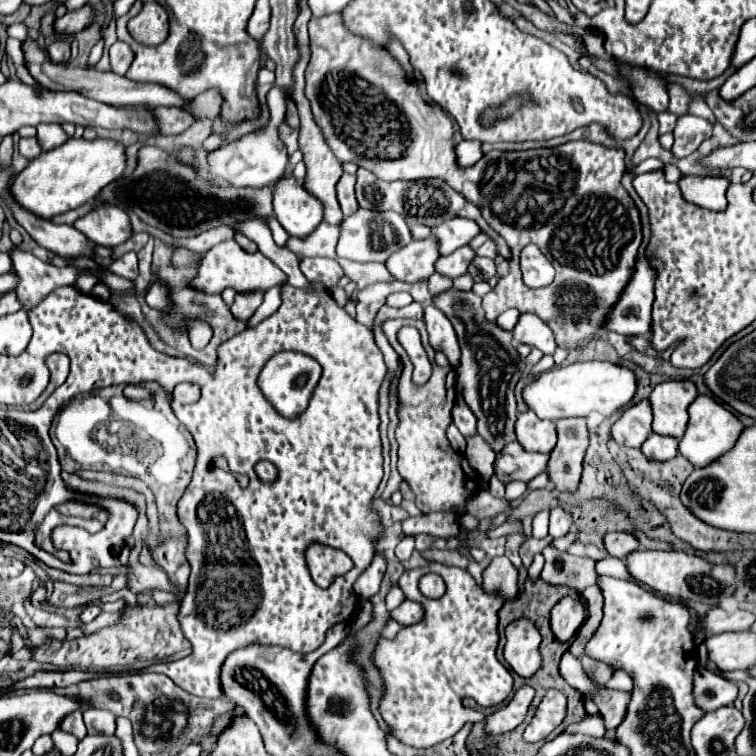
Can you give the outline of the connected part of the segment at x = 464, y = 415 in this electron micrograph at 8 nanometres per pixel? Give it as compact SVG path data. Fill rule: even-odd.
M458 397L456 399L456 405L452 409L452 419L454 419L454 425L464 433L464 435L470 435L470 431L476 431L476 417L474 413L470 411L470 407L466 407L464 399Z

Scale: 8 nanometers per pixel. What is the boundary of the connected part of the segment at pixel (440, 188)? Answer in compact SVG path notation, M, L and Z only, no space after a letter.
M358 169L358 181L356 181L356 199L360 207L374 209L374 211L396 211L406 219L412 219L412 225L420 223L426 227L436 227L438 223L452 219L452 217L464 217L470 221L476 221L478 227L492 237L492 241L498 247L498 253L504 259L510 259L506 241L490 231L490 225L482 219L478 207L474 207L470 201L466 201L462 195L458 195L452 187L448 187L442 179L416 179L416 181L382 181L368 169Z

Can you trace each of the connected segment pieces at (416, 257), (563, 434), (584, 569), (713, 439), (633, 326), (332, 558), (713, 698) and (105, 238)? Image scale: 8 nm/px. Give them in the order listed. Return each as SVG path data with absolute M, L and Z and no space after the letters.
M428 237L400 247L388 257L384 265L394 279L404 283L418 283L434 273L434 261L438 257L438 247L434 247L434 239Z
M560 419L558 443L550 453L550 485L560 493L576 493L582 477L582 461L590 443L586 419Z
M546 547L542 551L546 563L540 579L550 585L566 585L578 593L582 593L588 585L596 583L594 561L589 558L568 555L556 551L554 547Z
M698 395L688 407L688 413L690 413L690 419L688 419L686 433L680 439L678 453L684 459L688 459L694 467L706 467L708 463L724 455L726 451L730 451L744 429L744 425L738 421L734 413L730 413L724 405L720 405L716 399L706 397L706 395Z
M646 257L636 263L636 273L630 285L622 293L622 299L614 305L610 313L608 331L622 335L644 335L652 327L652 303L654 303L654 271L646 263Z
M310 543L306 549L306 565L318 587L328 587L334 575L342 575L350 571L350 557L334 547L322 543Z
M706 669L694 671L694 687L692 697L698 709L714 711L724 705L732 705L738 695L738 687Z
M98 207L76 219L74 227L104 247L116 247L132 235L128 213L122 207Z

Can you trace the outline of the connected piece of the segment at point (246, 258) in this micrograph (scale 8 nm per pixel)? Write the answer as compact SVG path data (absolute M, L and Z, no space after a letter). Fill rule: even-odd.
M230 239L212 247L204 255L196 277L190 279L190 287L208 295L220 295L228 287L232 287L236 293L250 293L250 291L268 291L270 287L284 284L286 281L288 281L286 273L278 269L268 257L264 257L262 253L246 253L234 239Z

